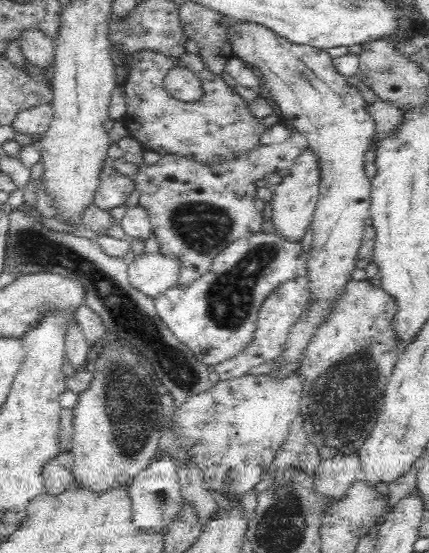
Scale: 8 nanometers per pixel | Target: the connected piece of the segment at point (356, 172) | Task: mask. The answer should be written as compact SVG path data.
M232 21L228 31L233 55L245 64L253 65L263 74L265 86L279 107L281 119L287 119L295 128L307 137L310 153L319 166L319 198L314 210L311 224L313 240L306 258L305 280L308 282L309 300L304 306L301 316L287 329L284 345L272 360L273 370L268 376L275 382L285 380L291 374L298 374L301 362L305 358L305 350L315 336L317 330L336 312L335 305L345 294L345 286L352 280L351 274L359 260L359 248L365 232L365 220L370 216L371 180L364 172L365 153L369 150L374 135L375 121L370 115L369 105L364 101L358 90L350 88L340 72L333 69L332 58L325 50L315 49L308 45L289 43L273 30L251 21Z

